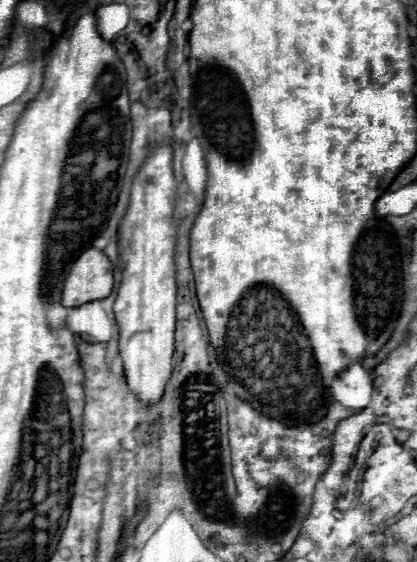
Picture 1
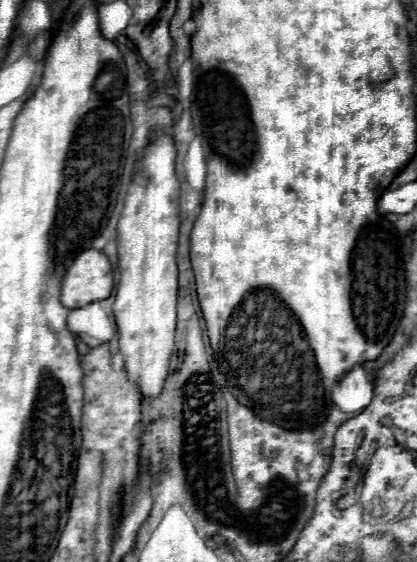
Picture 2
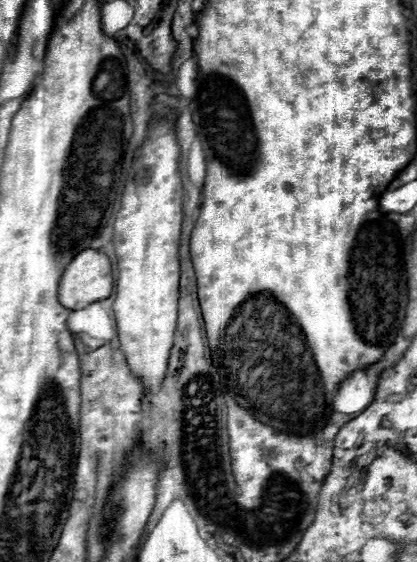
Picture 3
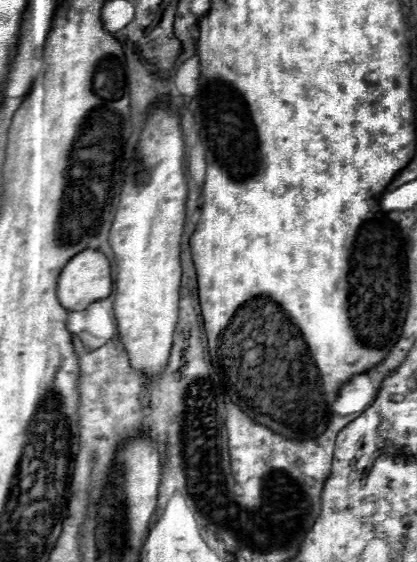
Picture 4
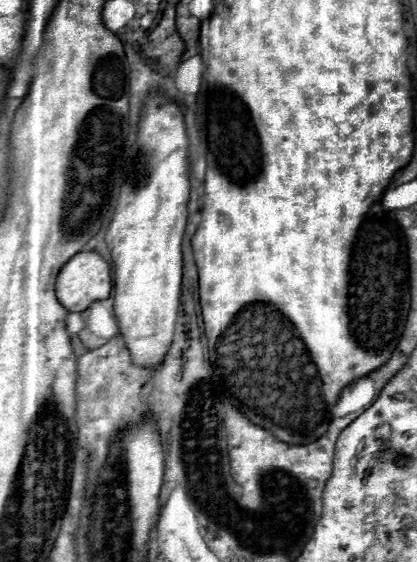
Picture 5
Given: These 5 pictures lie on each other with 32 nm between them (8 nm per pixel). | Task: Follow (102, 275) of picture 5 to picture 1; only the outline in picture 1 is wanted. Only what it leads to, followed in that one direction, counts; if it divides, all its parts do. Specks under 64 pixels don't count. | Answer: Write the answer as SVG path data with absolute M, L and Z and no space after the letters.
M90 248L72 264L64 282L62 304L68 308L78 308L82 304L108 298L112 288L114 272L108 256L98 248Z

